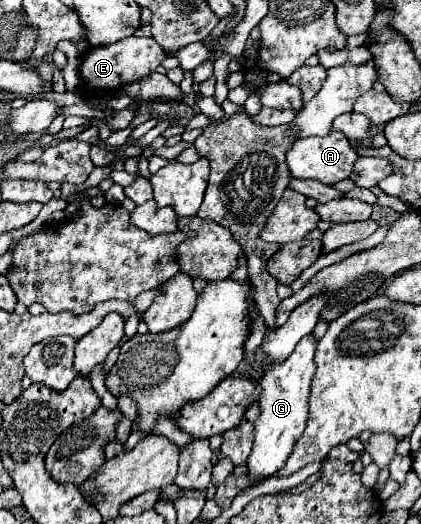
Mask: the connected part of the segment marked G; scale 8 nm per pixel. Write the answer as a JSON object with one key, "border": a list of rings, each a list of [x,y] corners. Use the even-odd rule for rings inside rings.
{"border":[[[309,334],[295,346],[291,356],[283,364],[267,370],[267,374],[259,382],[261,396],[259,396],[257,404],[261,408],[261,414],[255,420],[253,450],[251,450],[251,456],[247,458],[247,474],[253,482],[261,482],[261,480],[273,476],[275,472],[279,472],[285,466],[289,454],[293,452],[293,446],[297,444],[299,436],[305,430],[307,412],[309,412],[309,404],[307,404],[309,384],[315,374],[315,362],[313,362],[315,346],[317,346],[317,342]]]}

